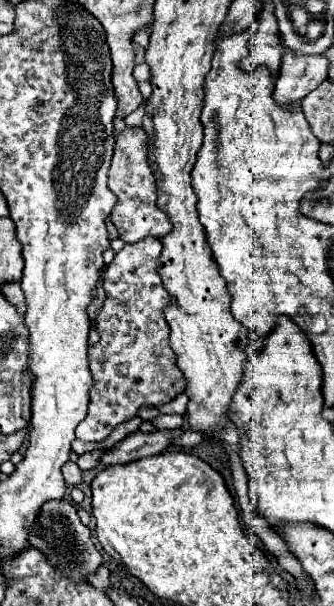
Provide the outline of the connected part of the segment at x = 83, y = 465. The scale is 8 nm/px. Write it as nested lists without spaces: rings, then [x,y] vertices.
[[[99,449],[92,452],[87,452],[83,455],[80,455],[76,464],[82,471],[86,471],[92,468],[97,467],[100,464],[99,459],[101,455],[107,451],[106,449]]]

